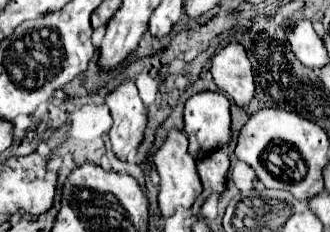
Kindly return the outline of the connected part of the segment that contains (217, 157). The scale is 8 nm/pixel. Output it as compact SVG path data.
M218 149L218 151L214 151L214 153L210 153L210 155L206 155L204 159L198 161L198 175L202 179L204 191L192 205L194 215L198 215L202 203L208 199L208 195L212 195L212 193L222 195L226 191L228 169L230 169L228 149Z

